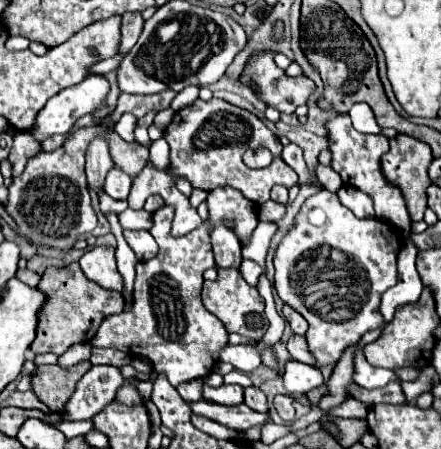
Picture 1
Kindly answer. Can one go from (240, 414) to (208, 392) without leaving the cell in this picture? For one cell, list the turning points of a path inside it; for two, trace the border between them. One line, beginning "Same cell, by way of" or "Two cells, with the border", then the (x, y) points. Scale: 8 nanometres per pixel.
Two cells, with the border (203, 399), (209, 403), (217, 403), (217, 405), (220, 406), (235, 406), (241, 405), (241, 403), (244, 402)

